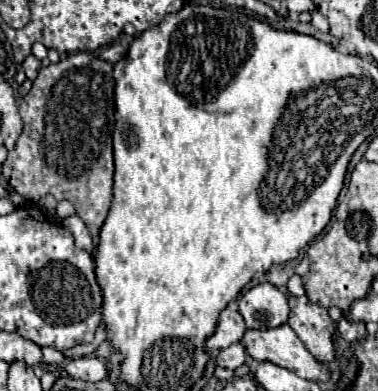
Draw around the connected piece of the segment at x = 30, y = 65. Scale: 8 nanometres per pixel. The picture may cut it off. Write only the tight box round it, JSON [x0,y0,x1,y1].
[23,54,41,80]

